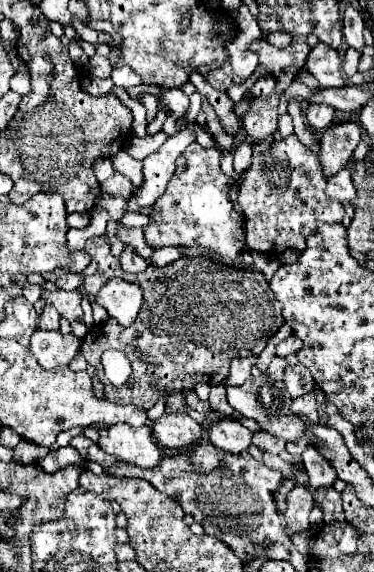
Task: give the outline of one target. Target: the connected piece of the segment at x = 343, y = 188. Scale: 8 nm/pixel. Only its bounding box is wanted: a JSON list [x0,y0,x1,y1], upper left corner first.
[327,169,355,203]

